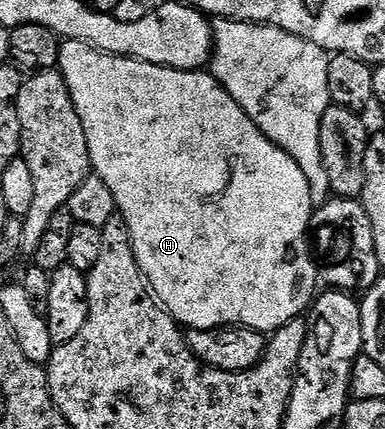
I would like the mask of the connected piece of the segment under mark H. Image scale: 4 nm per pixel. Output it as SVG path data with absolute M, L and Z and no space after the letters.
M64 40L59 46L59 63L58 72L63 74L65 83L69 87L69 95L75 104L77 115L81 115L81 127L85 127L85 139L89 143L89 155L91 156L91 168L94 176L100 177L105 183L105 187L109 187L109 191L113 191L113 199L115 200L115 208L118 216L125 219L125 223L129 227L129 235L133 243L133 255L137 259L137 263L143 272L143 278L147 284L151 286L151 292L160 305L179 322L180 326L187 329L222 329L224 327L242 327L245 329L256 329L264 335L274 334L276 331L282 330L283 326L288 325L294 317L303 317L308 312L309 306L312 304L313 298L316 296L315 281L317 285L317 261L313 256L312 246L309 244L309 230L311 228L311 215L313 212L313 204L311 205L311 196L313 190L309 180L309 175L305 171L301 171L301 167L295 162L291 156L285 151L281 151L281 147L277 147L273 142L260 131L257 123L253 123L253 119L249 119L249 115L245 115L245 111L241 111L241 107L233 99L233 95L229 95L229 91L225 91L225 87L221 87L221 83L216 77L211 76L207 71L196 71L193 69L170 69L169 67L161 67L153 63L141 63L134 61L131 57L118 57L112 53L102 53L99 49L90 49L85 43L77 43L76 41Z

